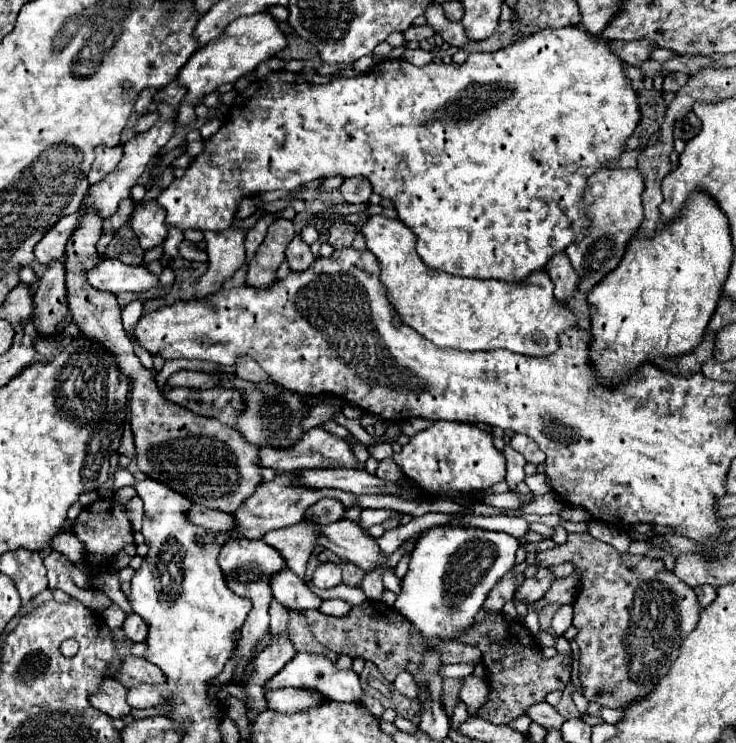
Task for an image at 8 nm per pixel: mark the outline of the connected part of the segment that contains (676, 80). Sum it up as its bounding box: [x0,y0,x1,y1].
[663,73,687,93]

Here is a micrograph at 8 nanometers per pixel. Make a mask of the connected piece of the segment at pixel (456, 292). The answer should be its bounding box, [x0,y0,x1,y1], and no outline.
[361,215,577,357]

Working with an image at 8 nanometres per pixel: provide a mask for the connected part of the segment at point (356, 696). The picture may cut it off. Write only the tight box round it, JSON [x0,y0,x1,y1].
[265,653,361,701]

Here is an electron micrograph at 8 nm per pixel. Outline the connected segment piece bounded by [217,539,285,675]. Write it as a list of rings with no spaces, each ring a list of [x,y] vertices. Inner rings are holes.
[[[229,539],[225,543],[225,547],[221,549],[219,553],[219,559],[217,559],[221,571],[223,571],[223,577],[229,585],[229,589],[241,597],[249,597],[253,601],[253,611],[249,613],[249,619],[243,627],[243,633],[241,633],[241,639],[237,643],[237,649],[235,649],[235,655],[233,659],[237,661],[237,669],[235,669],[235,675],[241,675],[243,673],[243,667],[251,661],[251,655],[253,655],[253,649],[257,645],[259,639],[263,639],[263,635],[267,633],[269,629],[269,603],[273,599],[271,595],[271,587],[269,587],[269,579],[273,573],[281,571],[285,567],[285,561],[283,557],[273,549],[269,547],[265,541],[249,541],[249,539]]]

